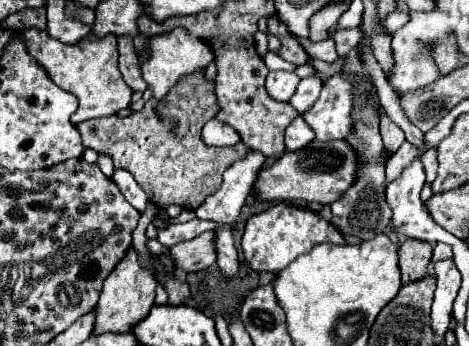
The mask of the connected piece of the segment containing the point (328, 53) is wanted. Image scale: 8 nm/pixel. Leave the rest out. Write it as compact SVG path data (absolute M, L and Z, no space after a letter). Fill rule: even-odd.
M298 39L300 45L304 45L304 49L308 51L308 55L312 57L318 57L320 61L326 61L326 63L334 63L338 59L336 51L334 51L334 41L332 39L326 39L322 43L306 43L306 39Z

